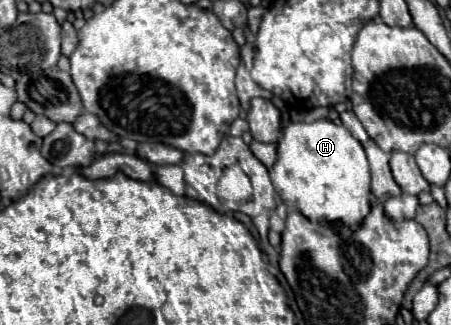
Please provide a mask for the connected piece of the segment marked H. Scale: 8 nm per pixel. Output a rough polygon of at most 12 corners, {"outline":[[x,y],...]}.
{"outline":[[325,118],[283,130],[269,176],[309,220],[369,214],[369,162]]}

